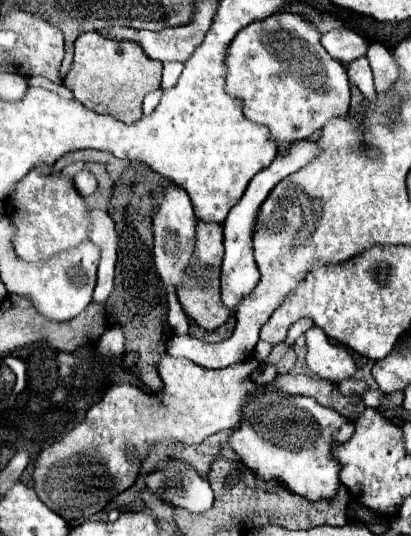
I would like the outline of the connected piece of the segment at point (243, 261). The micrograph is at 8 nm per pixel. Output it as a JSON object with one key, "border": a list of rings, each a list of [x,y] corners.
{"border":[[[303,142],[303,144],[295,144],[295,148],[291,148],[291,152],[287,152],[287,156],[277,156],[269,168],[265,168],[263,172],[255,174],[253,180],[249,182],[243,198],[239,200],[239,204],[235,204],[223,224],[223,236],[225,236],[225,258],[223,258],[223,268],[221,268],[221,300],[227,304],[229,310],[235,310],[235,304],[247,296],[259,282],[259,270],[257,264],[253,260],[253,232],[255,232],[255,220],[259,214],[259,208],[263,204],[263,200],[269,196],[269,192],[273,190],[273,186],[283,180],[285,176],[297,172],[299,168],[303,168],[307,162],[311,162],[315,158],[317,152],[317,144],[315,142]]]}

